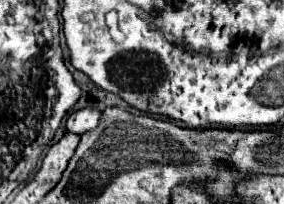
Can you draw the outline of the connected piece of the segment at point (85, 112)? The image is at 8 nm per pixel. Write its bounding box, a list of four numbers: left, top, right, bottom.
[66,107,100,135]

